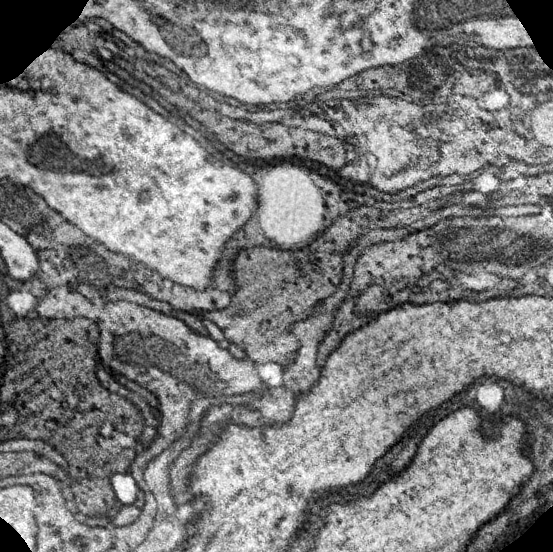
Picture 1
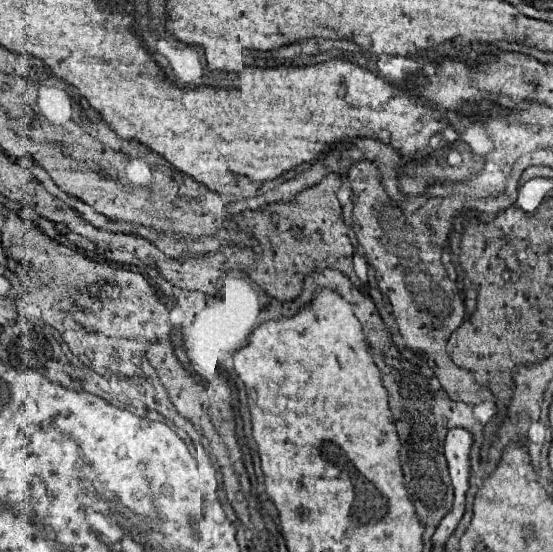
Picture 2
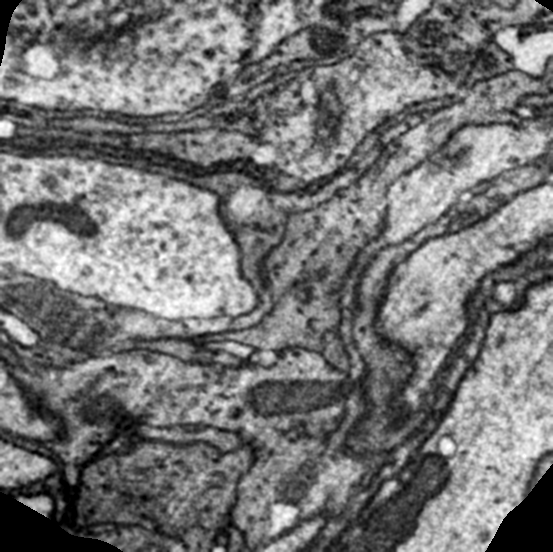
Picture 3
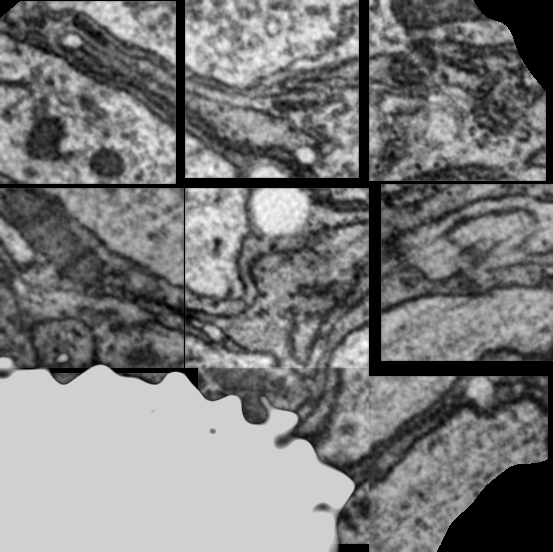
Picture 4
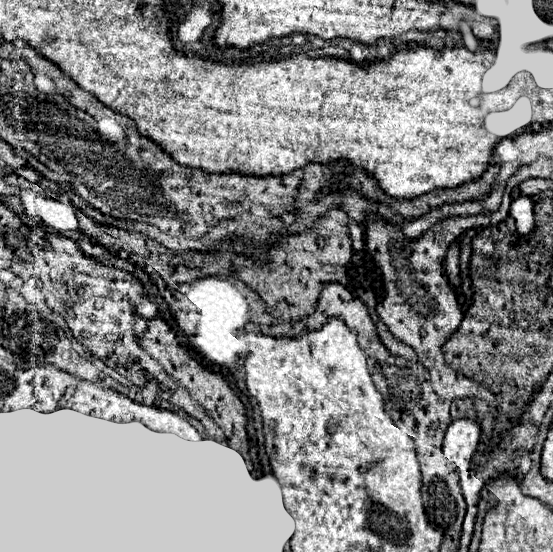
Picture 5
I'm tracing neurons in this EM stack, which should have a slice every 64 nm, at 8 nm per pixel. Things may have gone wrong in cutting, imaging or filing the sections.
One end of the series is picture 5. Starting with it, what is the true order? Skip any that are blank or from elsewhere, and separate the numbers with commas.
5, 1, 2, 4, 3

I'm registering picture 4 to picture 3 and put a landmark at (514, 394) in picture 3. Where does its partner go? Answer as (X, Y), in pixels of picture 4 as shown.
(446, 482)

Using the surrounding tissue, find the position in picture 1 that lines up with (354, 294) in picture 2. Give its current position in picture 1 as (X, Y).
(199, 302)

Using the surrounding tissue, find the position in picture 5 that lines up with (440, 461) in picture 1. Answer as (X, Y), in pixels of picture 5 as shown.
(261, 23)

